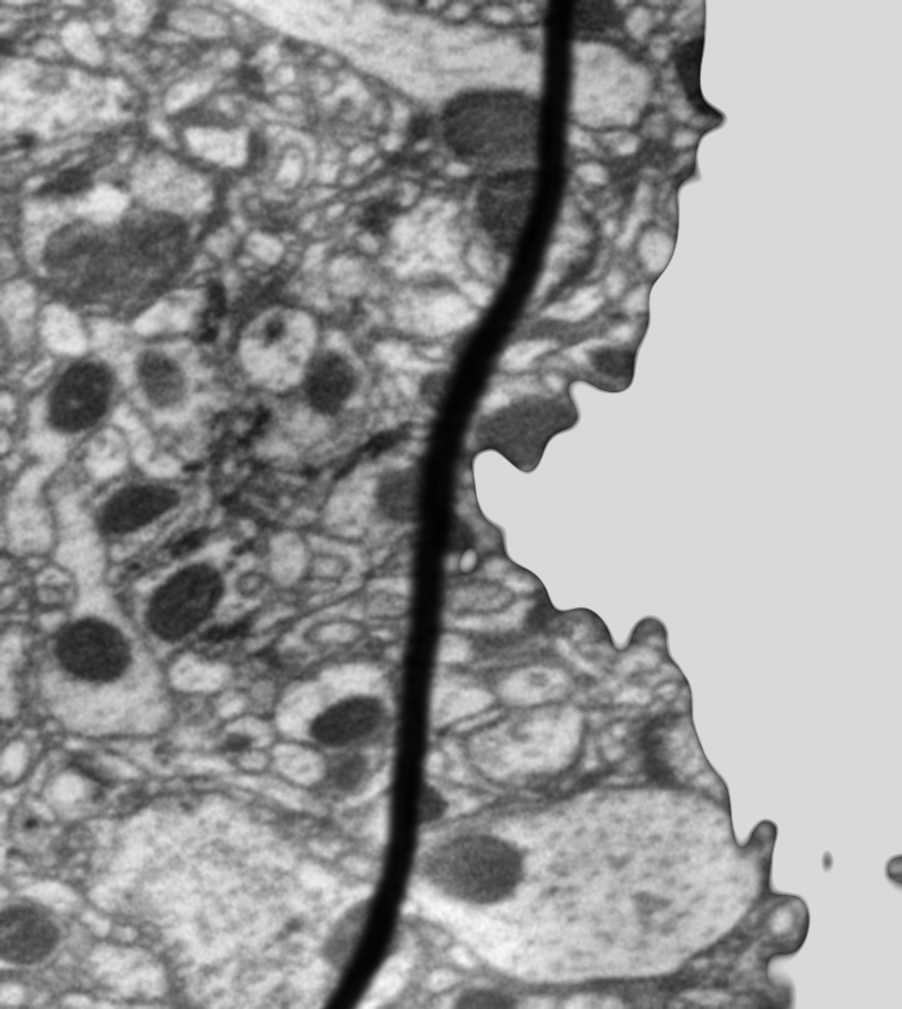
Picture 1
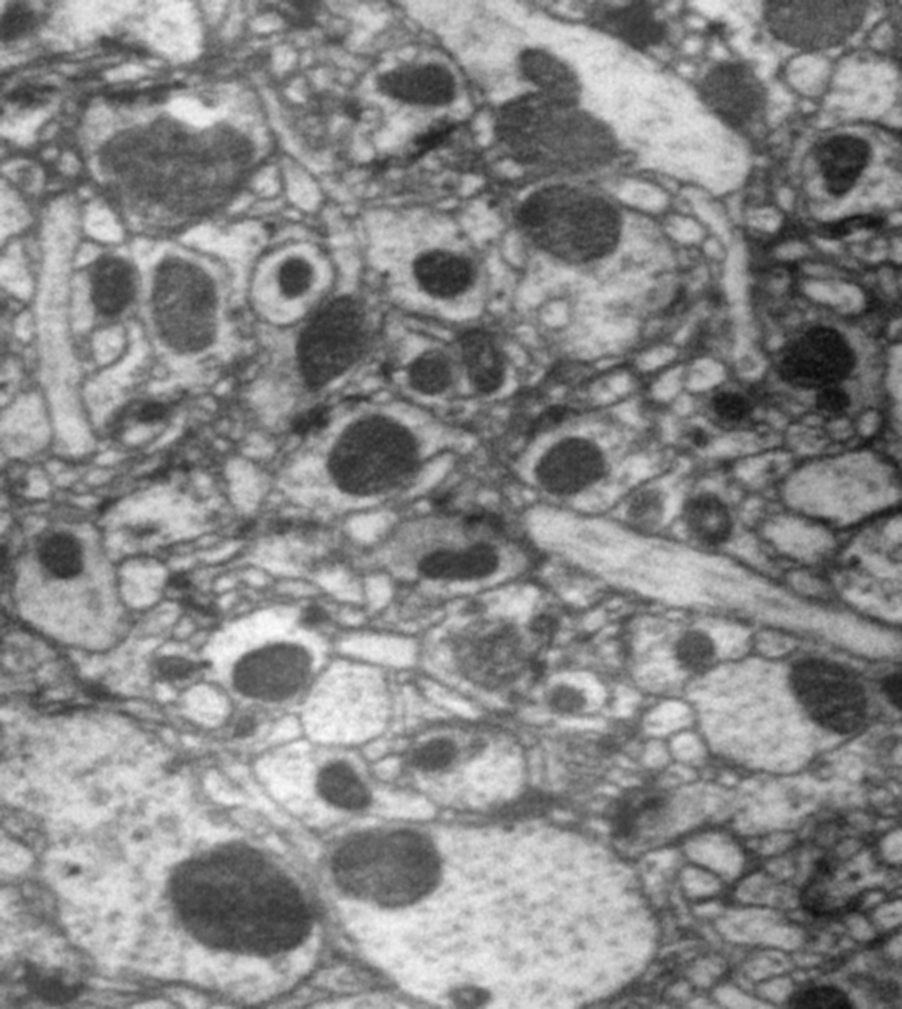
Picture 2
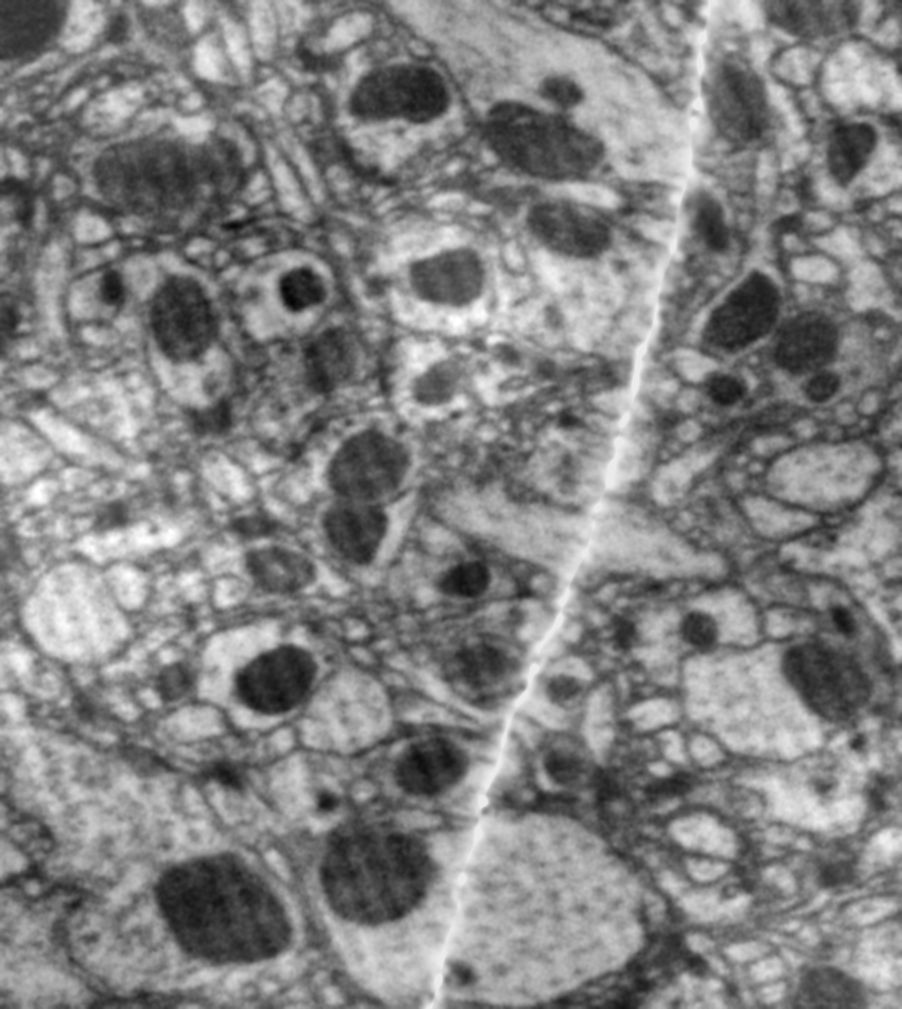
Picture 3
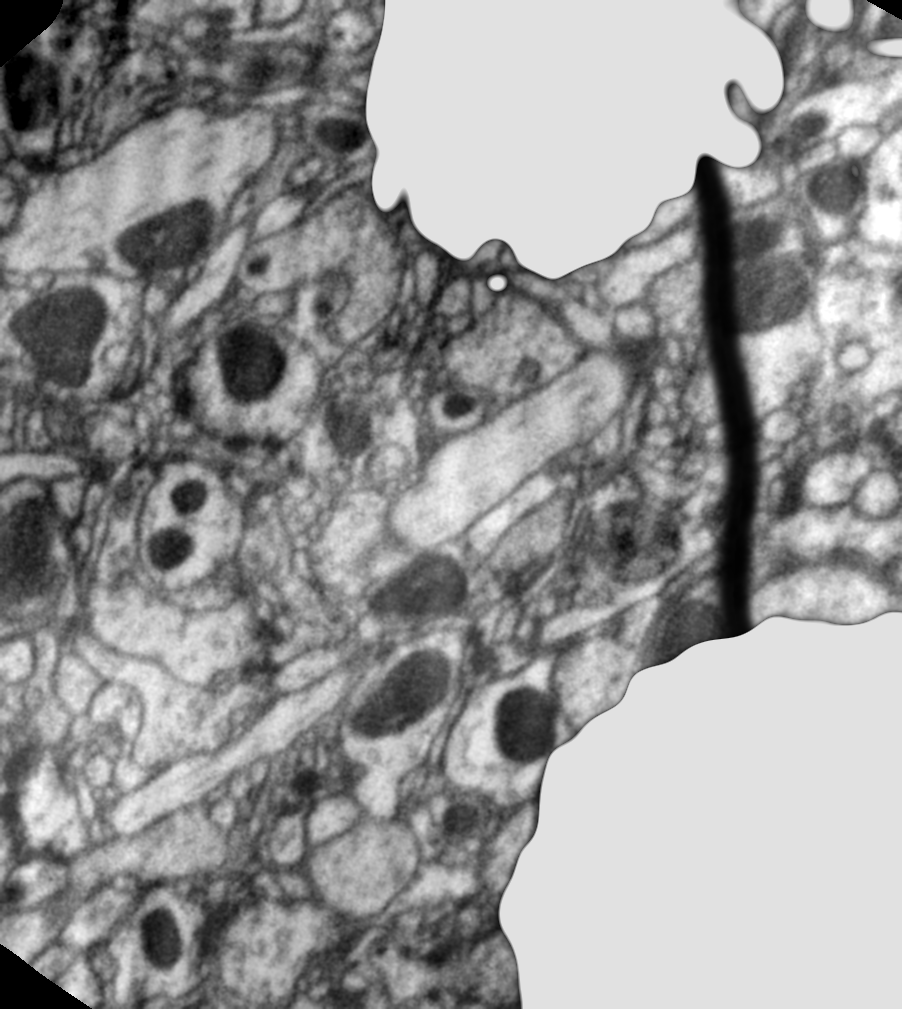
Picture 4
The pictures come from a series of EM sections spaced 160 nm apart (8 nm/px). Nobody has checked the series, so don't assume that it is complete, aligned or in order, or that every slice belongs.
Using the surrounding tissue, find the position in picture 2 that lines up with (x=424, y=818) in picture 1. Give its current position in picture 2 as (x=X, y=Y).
(x=379, y=818)

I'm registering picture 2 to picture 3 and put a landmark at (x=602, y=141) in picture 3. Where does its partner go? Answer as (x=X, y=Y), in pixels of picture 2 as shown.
(x=605, y=129)

